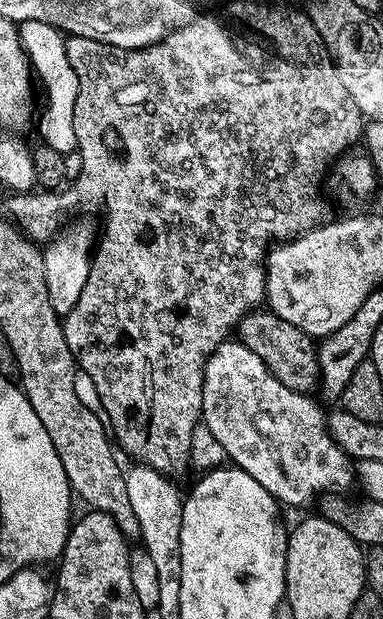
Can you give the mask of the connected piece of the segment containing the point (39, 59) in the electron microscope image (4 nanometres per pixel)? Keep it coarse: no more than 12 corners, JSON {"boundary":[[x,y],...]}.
{"boundary":[[19,22],[20,42],[44,88],[43,144],[75,154],[78,75],[65,34]]}

